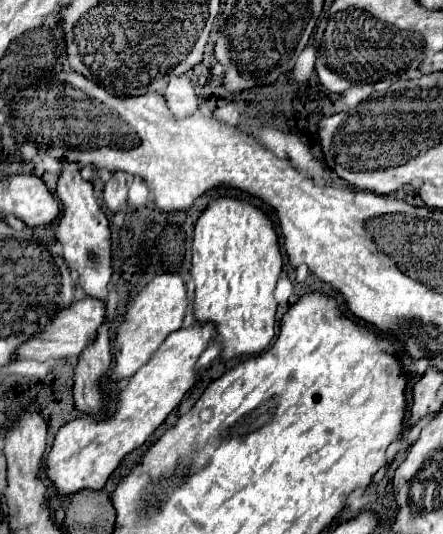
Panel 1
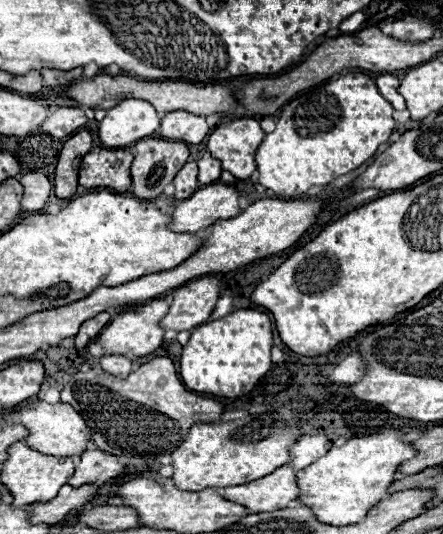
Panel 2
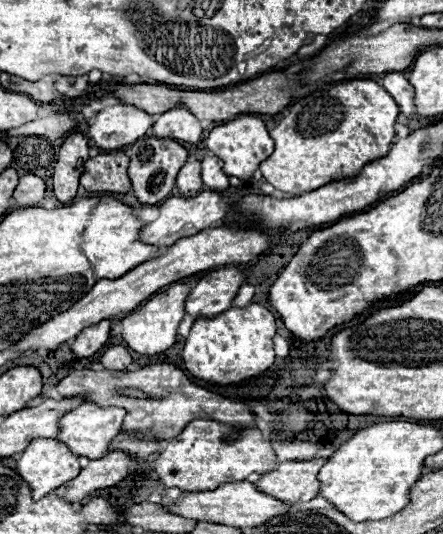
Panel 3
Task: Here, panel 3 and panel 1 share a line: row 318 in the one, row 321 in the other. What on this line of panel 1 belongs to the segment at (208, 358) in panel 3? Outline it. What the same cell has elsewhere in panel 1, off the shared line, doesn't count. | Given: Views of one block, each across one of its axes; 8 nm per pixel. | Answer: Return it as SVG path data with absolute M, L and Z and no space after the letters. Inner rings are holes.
M218 196L202 212L194 230L194 252L192 252L192 280L194 280L194 300L192 314L196 322L212 322L216 326L214 340L222 346L220 358L228 362L236 356L252 356L268 350L274 338L276 322L276 300L274 286L282 270L282 256L278 248L278 236L270 216L264 210L252 206L246 200L232 196Z

